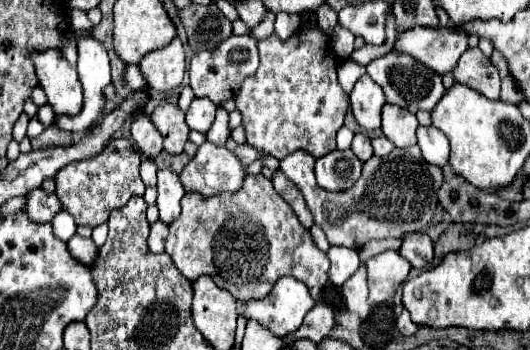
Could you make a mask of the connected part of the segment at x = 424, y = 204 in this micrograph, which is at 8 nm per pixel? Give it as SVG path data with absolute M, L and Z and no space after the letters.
M418 145L408 149L392 149L386 157L372 157L364 163L362 175L348 191L326 191L316 183L314 161L308 151L294 151L280 159L280 171L304 195L314 223L324 231L330 245L360 249L372 239L398 239L404 233L422 231L432 223L438 207L438 189L444 183L442 169L428 165L420 157Z

